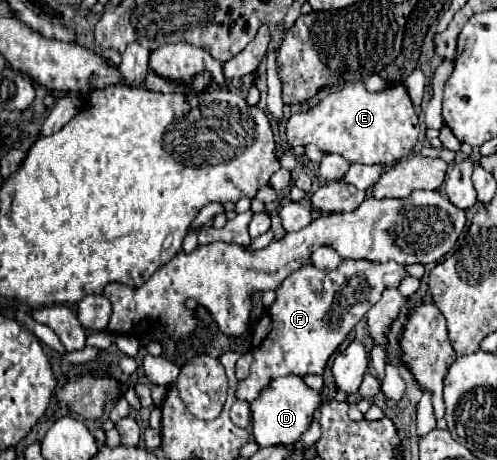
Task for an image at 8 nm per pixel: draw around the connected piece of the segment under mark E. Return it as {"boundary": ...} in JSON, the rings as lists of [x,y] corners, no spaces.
{"boundary":[[[361,82],[347,83],[339,91],[329,93],[315,109],[307,113],[297,113],[287,123],[287,139],[289,145],[309,145],[315,143],[323,153],[339,153],[349,163],[365,165],[382,164],[391,166],[403,157],[407,157],[419,139],[419,117],[413,109],[413,103],[403,87],[403,83],[395,83],[385,91],[369,93]]]}

